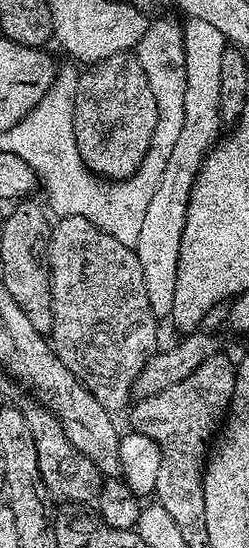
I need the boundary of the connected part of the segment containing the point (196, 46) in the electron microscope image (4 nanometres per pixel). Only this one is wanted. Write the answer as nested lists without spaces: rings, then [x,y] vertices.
[[[187,19],[182,24],[184,38],[184,127],[174,143],[172,154],[146,217],[136,245],[140,270],[144,270],[144,290],[148,294],[148,306],[155,316],[169,317],[176,295],[176,270],[180,262],[180,238],[184,234],[186,207],[192,194],[194,180],[212,145],[219,139],[218,127],[224,124],[220,110],[220,62],[224,62],[224,50],[228,41],[211,23]]]

